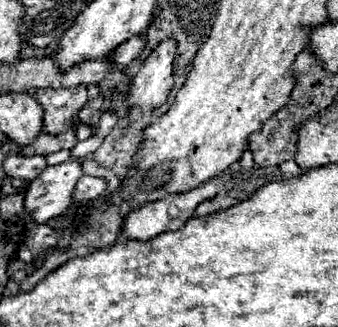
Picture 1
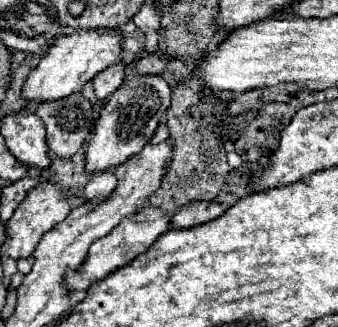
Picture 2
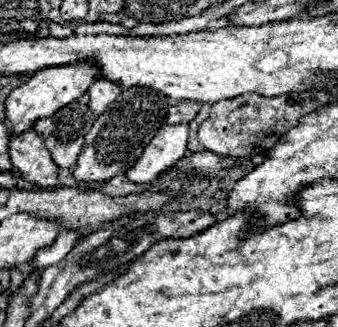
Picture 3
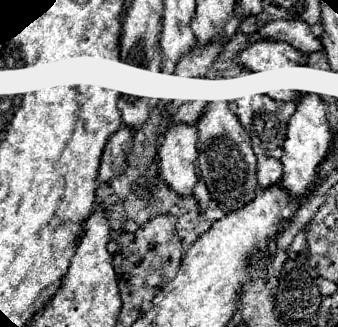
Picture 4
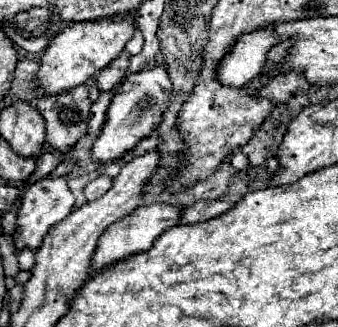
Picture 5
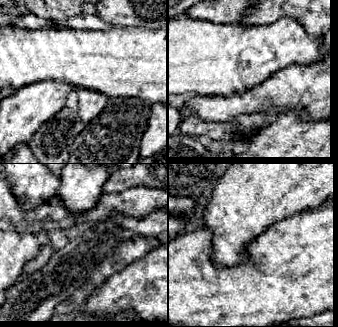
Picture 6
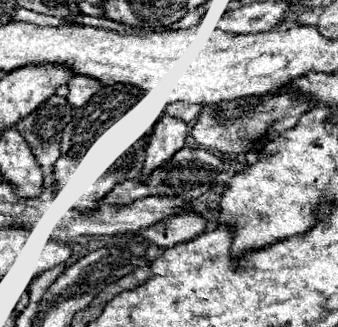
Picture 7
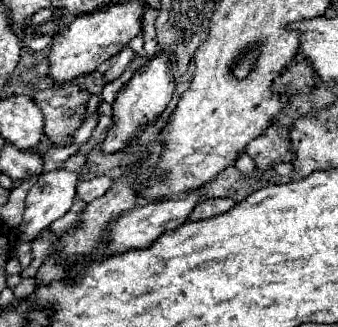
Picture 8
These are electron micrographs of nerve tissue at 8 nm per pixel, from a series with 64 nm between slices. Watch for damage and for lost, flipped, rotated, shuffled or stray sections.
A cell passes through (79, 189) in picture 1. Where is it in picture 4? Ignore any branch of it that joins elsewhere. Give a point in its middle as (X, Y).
(192, 109)

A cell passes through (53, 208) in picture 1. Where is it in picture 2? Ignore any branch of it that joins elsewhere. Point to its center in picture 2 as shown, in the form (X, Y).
(47, 205)

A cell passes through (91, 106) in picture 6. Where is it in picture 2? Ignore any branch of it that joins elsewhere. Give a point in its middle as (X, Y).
(108, 82)

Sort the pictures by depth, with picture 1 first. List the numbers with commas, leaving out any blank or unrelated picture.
1, 8, 5, 2, 4, 3, 7, 6

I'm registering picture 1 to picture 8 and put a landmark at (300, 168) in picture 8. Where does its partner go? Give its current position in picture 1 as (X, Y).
(296, 165)

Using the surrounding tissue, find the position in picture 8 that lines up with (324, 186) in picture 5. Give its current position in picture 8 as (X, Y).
(324, 186)

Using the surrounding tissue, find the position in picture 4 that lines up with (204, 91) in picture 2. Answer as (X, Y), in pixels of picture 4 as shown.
(200, 244)

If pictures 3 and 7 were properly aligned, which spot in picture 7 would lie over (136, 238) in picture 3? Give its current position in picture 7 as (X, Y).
(142, 242)

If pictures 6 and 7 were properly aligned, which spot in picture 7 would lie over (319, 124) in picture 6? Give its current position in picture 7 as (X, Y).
(328, 131)

